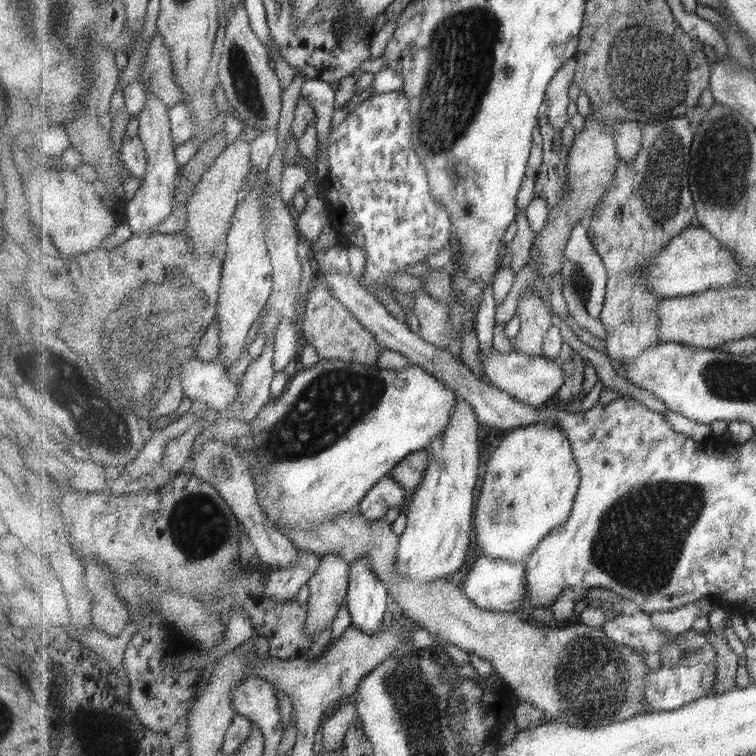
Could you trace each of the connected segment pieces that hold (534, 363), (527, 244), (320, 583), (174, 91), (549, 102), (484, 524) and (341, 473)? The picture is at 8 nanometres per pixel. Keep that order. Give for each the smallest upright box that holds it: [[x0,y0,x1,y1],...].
[[479,348,565,407],[502,210,535,273],[305,554,350,637],[140,33,185,107],[543,58,579,130],[475,420,582,563],[250,358,458,529]]

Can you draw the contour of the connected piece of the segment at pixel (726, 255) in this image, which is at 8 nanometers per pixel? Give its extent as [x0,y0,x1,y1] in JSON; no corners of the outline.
[646,226,743,298]

